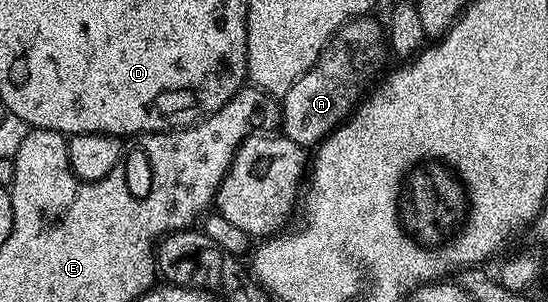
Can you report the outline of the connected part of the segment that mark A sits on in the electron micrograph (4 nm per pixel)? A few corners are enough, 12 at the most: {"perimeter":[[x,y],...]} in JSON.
{"perimeter":[[364,16],[327,41],[281,100],[281,133],[315,148],[389,58]]}

